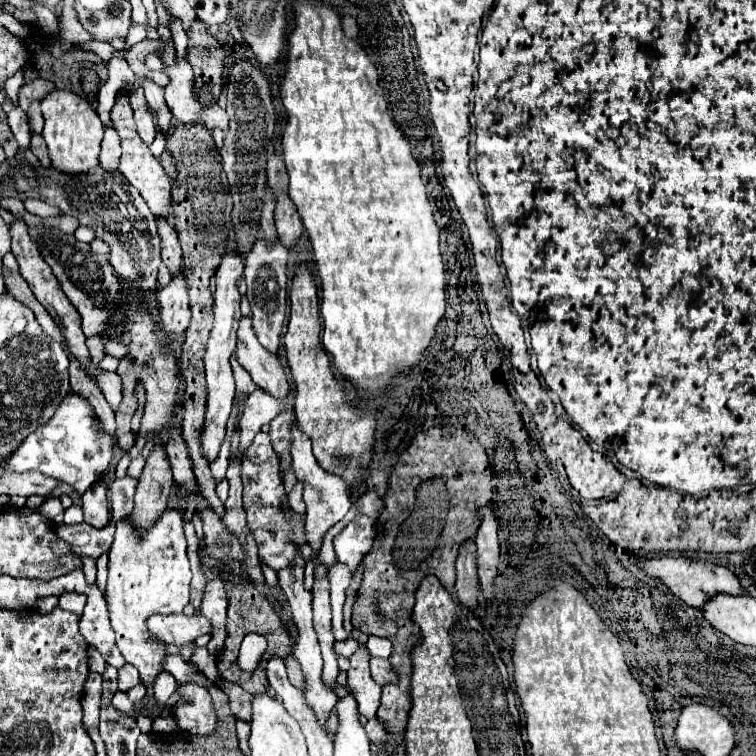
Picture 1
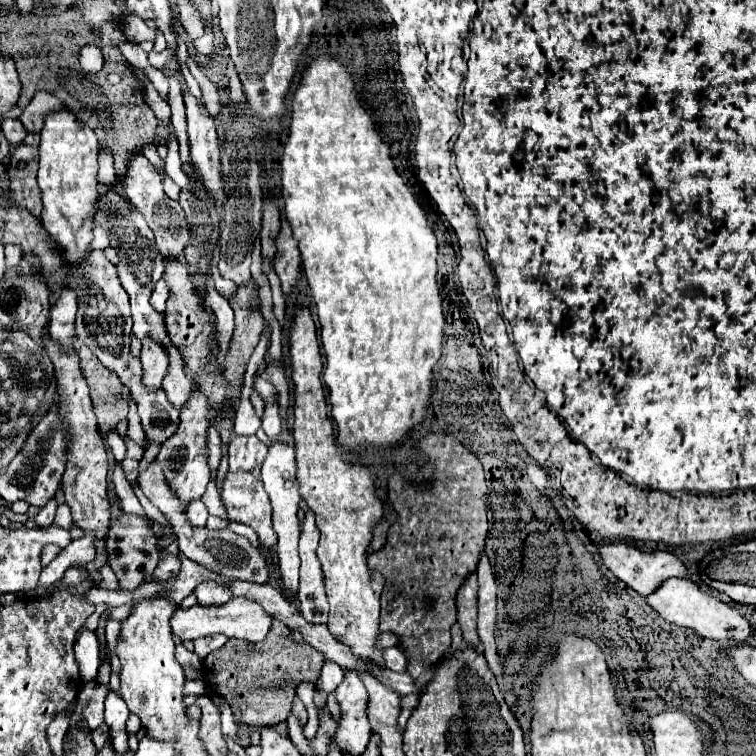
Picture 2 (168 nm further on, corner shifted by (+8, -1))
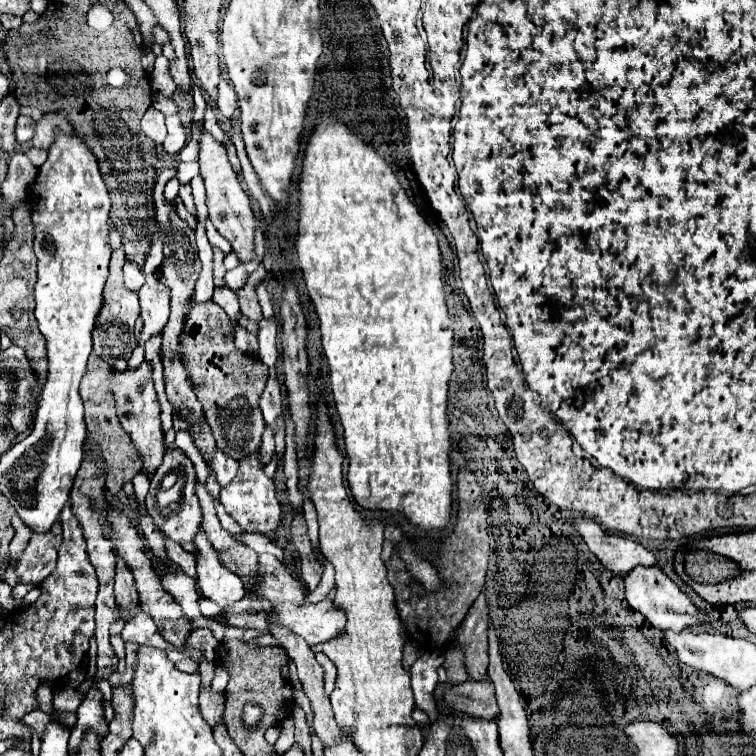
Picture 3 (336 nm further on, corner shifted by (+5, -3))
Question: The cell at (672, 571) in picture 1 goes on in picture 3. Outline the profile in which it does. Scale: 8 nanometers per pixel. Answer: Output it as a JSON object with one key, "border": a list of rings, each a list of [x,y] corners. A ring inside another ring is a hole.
{"border":[[[576,516],[570,520],[574,530],[582,536],[590,552],[612,572],[624,576],[634,566],[654,566],[656,558],[644,546],[622,536],[610,536],[588,516]]]}

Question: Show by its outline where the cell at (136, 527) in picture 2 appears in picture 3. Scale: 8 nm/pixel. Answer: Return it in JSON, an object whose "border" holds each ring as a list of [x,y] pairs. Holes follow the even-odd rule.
{"border":[[[118,558],[118,562],[116,562],[116,586],[114,586],[114,594],[116,594],[116,604],[120,608],[128,608],[130,604],[136,606],[136,602],[138,602],[138,594],[136,594],[136,588],[134,588],[132,572],[122,562],[122,558]]]}

